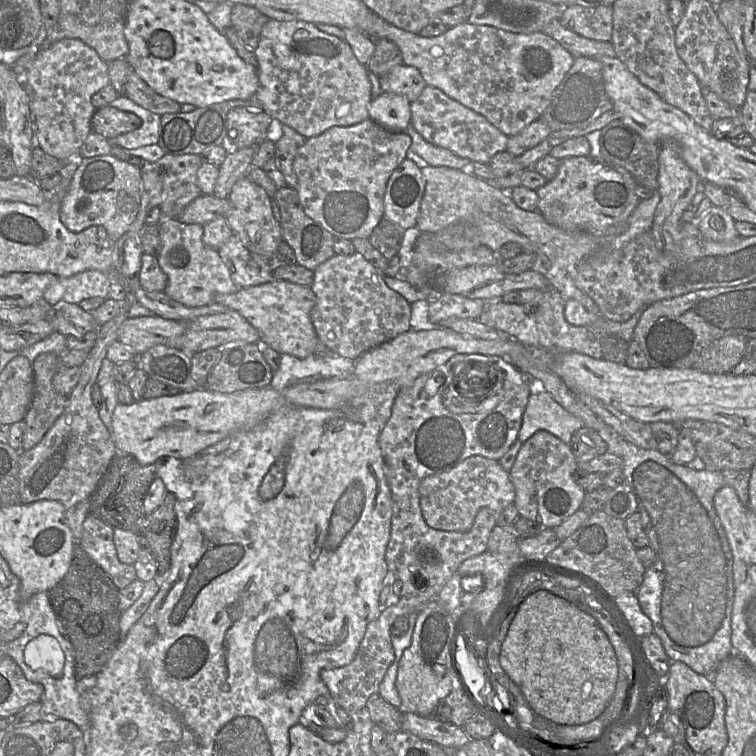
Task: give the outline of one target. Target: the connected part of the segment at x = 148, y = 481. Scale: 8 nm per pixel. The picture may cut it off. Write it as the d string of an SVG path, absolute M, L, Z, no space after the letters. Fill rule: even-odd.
M118 453L110 460L89 496L88 515L92 515L113 529L135 530L144 517L144 499L153 483L158 478L158 470L165 459L158 459L149 465L141 465L134 456Z

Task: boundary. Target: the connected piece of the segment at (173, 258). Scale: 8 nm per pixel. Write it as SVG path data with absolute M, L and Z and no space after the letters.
M163 218L158 226L161 250L157 260L168 277L164 293L170 298L187 307L202 307L213 304L216 294L233 294L243 289L232 281L230 271L218 250L203 243L203 225L185 224L177 219Z

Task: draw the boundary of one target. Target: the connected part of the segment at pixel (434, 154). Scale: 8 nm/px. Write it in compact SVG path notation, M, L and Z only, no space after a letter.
M411 125L405 130L412 139L410 149L423 158L429 166L444 166L457 170L469 170L472 162L462 158L452 151L426 141Z

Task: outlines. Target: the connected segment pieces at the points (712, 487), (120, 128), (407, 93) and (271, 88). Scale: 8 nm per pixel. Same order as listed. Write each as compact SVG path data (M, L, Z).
M611 431L607 452L623 460L625 483L636 497L643 530L649 539L649 546L656 553L655 562L645 570L643 582L636 591L642 612L652 621L653 633L661 639L671 662L683 662L697 674L712 676L719 663L735 653L731 644L733 556L713 499L719 489L729 486L734 488L742 504L748 507L750 470L710 471L703 468L697 459L693 465L677 465L657 449L637 447L614 431Z
M111 105L96 109L92 116L92 132L107 140L138 129L142 120L132 112L119 110Z
M404 63L379 76L379 82L383 92L403 95L410 102L416 100L427 85L417 68Z
M268 19L264 24L254 54L258 61L258 88L255 100L277 124L285 124L305 138L322 134L333 126L351 126L369 118L372 101L368 68L361 64L349 44L318 29L316 24L301 20Z

